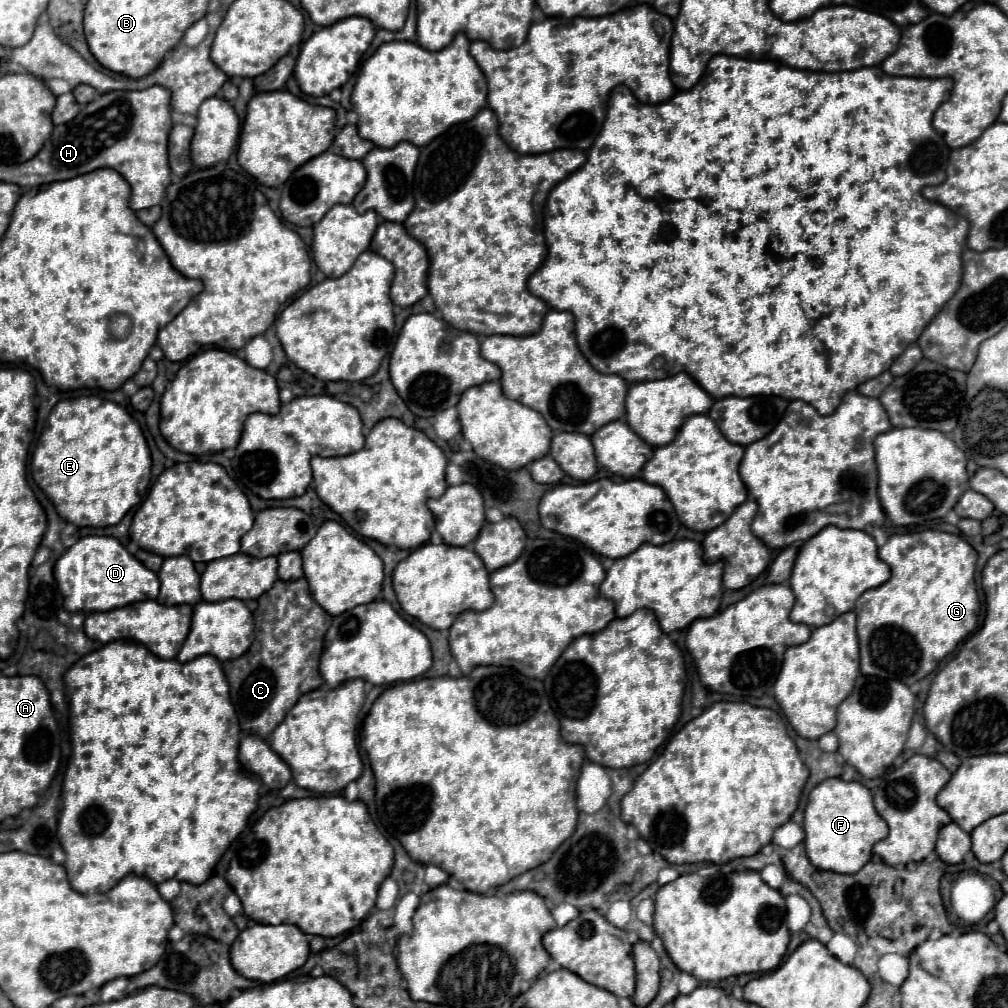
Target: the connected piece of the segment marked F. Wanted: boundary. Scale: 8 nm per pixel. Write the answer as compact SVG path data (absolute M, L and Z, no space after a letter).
M838 777L818 783L808 797L804 811L804 845L810 863L822 871L850 875L860 871L872 857L872 847L888 835L886 823L876 815L870 791L858 781L842 781Z

